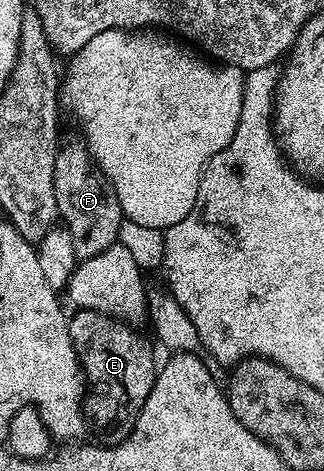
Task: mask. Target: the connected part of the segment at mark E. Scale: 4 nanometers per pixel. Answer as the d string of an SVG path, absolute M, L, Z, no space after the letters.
M79 310L70 317L67 329L73 338L73 346L79 355L79 363L83 365L83 374L89 395L85 400L85 412L93 428L103 435L102 443L107 446L117 446L122 440L127 440L135 428L137 418L143 407L147 405L149 394L155 385L155 352L151 344L139 332L134 332L130 323L117 320L93 310Z

